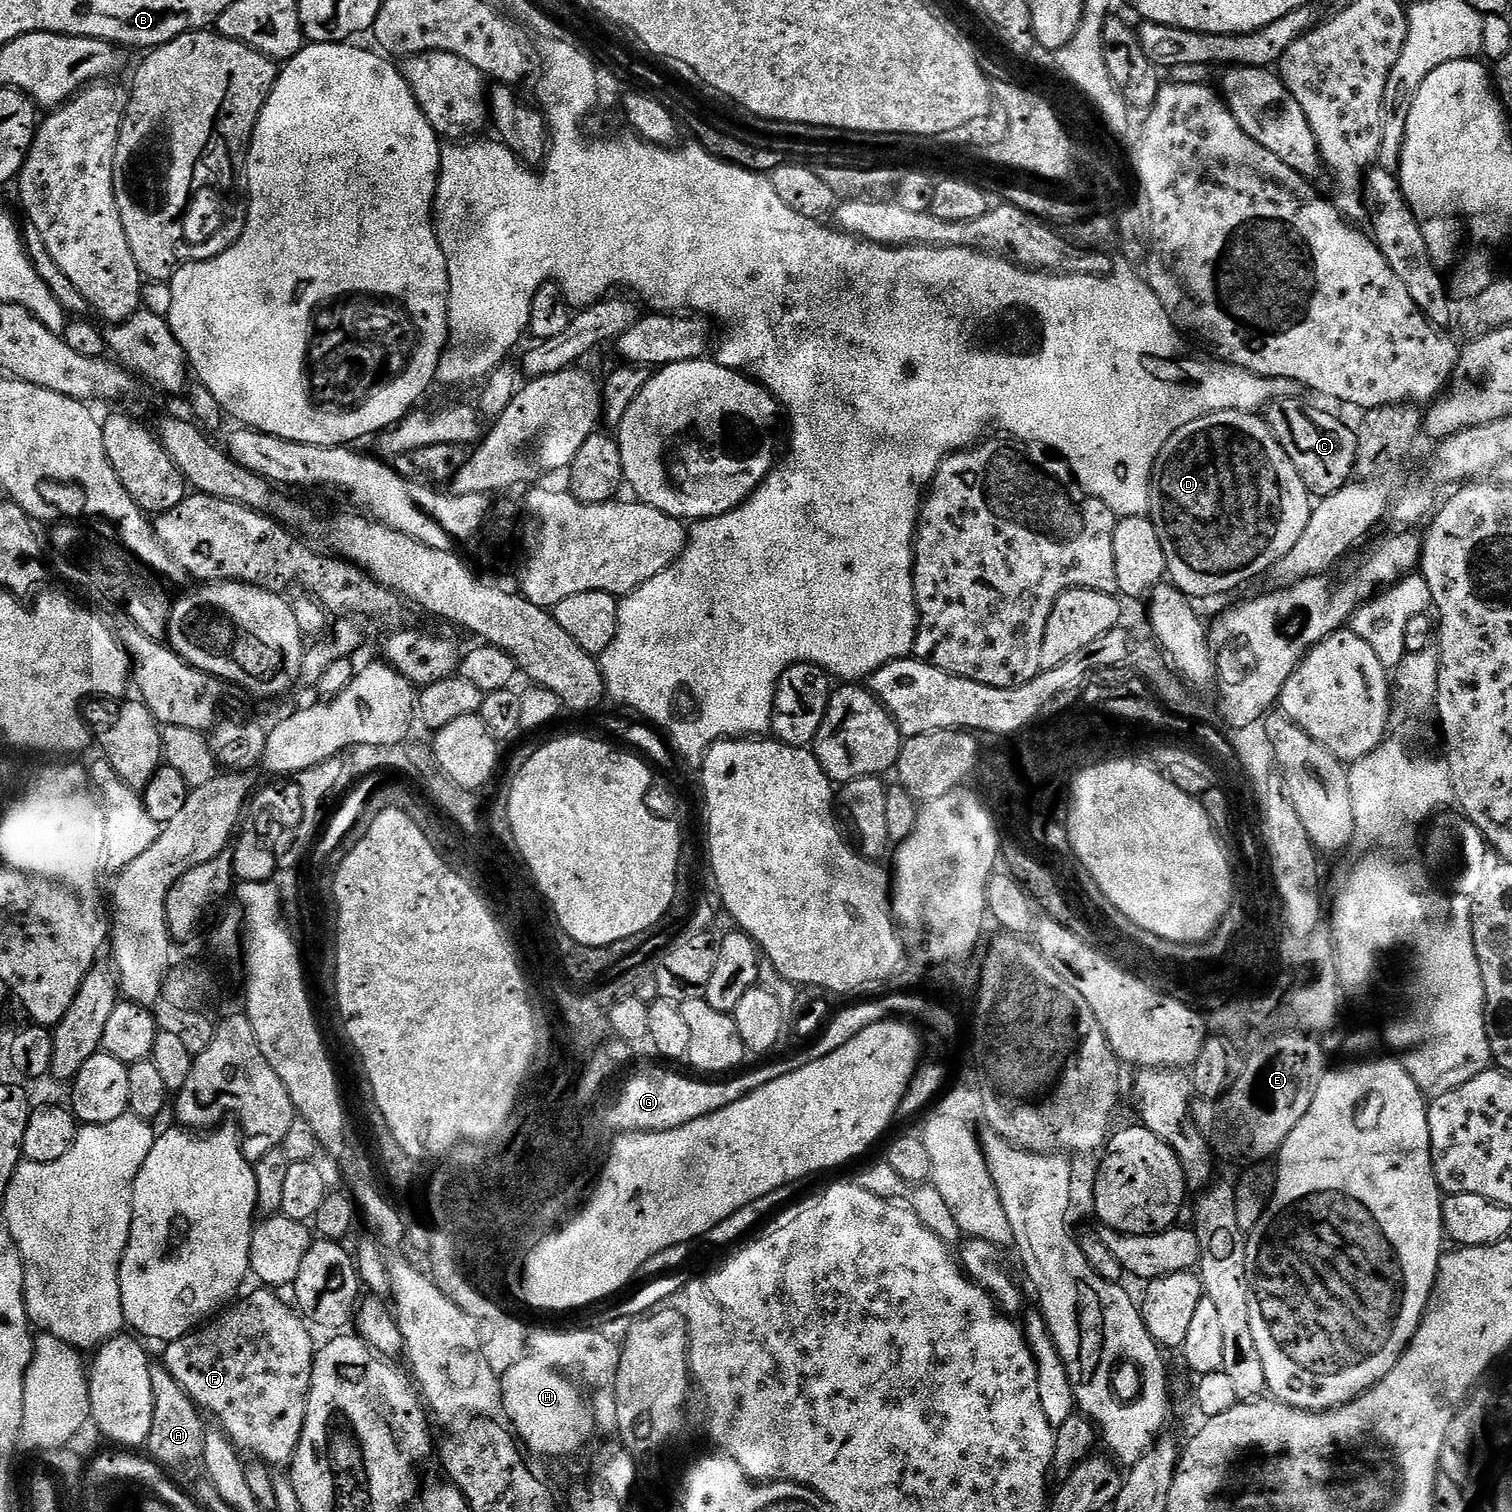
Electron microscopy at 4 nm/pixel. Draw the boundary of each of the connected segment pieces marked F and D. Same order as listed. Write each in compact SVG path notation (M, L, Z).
M272 1290L260 1291L264 1292L252 1292L245 1300L237 1299L196 1331L188 1332L177 1340L167 1341L165 1348L168 1349L164 1352L162 1362L188 1391L197 1408L209 1417L217 1416L221 1420L217 1421L237 1448L245 1453L252 1452L248 1454L269 1466L287 1465L302 1438L308 1395L312 1389L312 1367L318 1348L312 1345L312 1336L308 1333L310 1328L304 1317L289 1301L288 1305L280 1297L283 1295Z
M1215 412L1182 426L1166 442L1166 446L1162 446L1152 467L1148 515L1154 522L1154 530L1158 530L1158 542L1162 542L1162 550L1166 554L1167 579L1176 585L1177 590L1189 598L1220 596L1223 592L1232 592L1235 588L1242 587L1247 580L1252 580L1255 576L1262 575L1263 572L1264 575L1271 573L1273 566L1286 554L1290 554L1290 550L1294 550L1298 538L1302 538L1302 530L1306 530L1306 522L1310 522L1313 507L1313 497L1302 482L1298 470L1294 470L1294 462L1290 462L1286 450L1282 450L1282 446L1268 428L1267 419L1250 412Z

